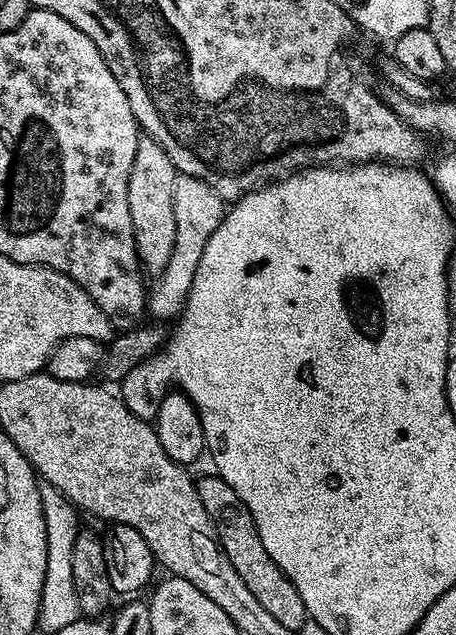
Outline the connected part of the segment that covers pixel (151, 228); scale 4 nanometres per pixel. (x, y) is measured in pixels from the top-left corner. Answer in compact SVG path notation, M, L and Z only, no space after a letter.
M141 135L138 150L134 150L134 166L130 166L126 202L130 202L130 222L134 226L140 267L152 278L159 278L162 270L166 270L166 262L170 262L170 254L174 254L174 186L177 175L170 154L166 154L154 138Z

